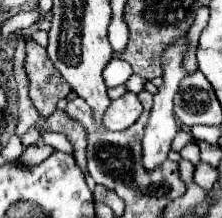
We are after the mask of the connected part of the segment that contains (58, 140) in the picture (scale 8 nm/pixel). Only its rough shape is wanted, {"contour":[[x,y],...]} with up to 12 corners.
{"contour":[[44,133],[42,140],[55,150],[73,154],[62,133]]}

